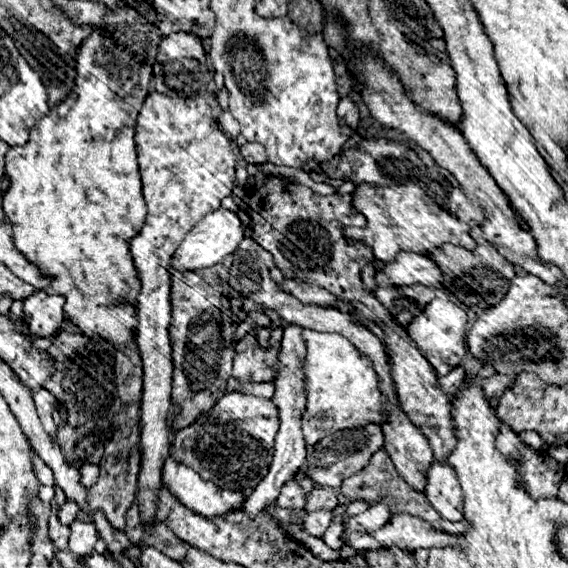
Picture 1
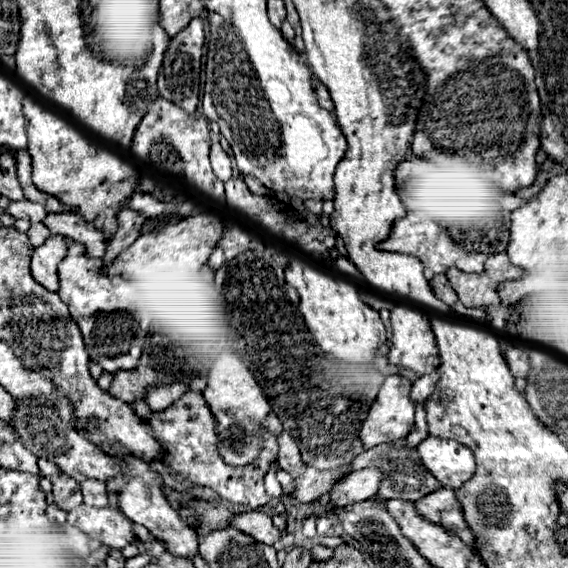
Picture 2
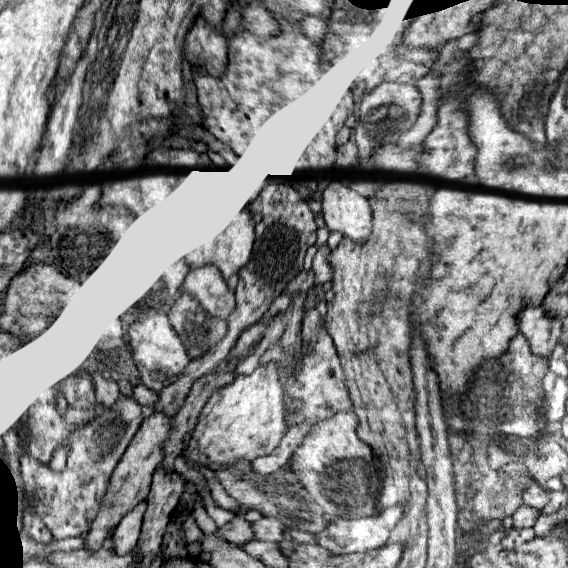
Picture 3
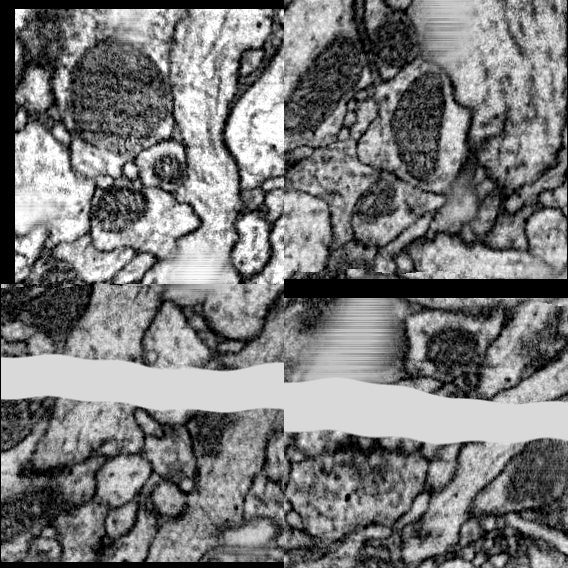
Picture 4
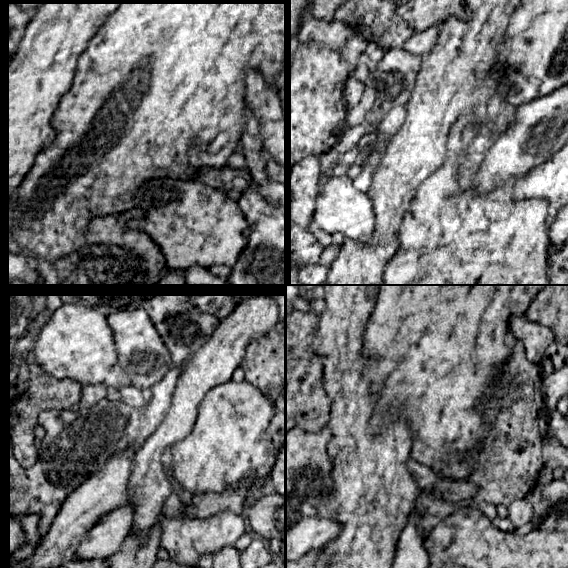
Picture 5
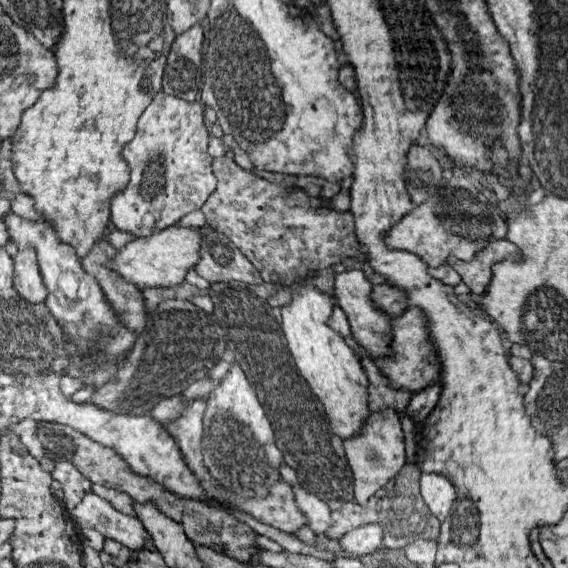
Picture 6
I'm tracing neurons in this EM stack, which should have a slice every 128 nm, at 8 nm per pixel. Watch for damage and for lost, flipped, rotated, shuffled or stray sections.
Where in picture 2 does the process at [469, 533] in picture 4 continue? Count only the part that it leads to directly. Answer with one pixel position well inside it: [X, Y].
[96, 493]

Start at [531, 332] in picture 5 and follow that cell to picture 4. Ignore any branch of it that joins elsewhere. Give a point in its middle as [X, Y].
[547, 236]

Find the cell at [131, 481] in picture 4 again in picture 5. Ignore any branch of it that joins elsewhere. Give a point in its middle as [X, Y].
[104, 538]

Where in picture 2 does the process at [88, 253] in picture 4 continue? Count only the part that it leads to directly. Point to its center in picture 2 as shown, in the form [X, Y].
[481, 291]

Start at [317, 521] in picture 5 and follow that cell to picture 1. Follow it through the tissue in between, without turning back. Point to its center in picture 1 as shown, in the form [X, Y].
[200, 497]

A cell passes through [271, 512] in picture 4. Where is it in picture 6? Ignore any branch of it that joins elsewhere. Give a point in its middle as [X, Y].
[400, 510]

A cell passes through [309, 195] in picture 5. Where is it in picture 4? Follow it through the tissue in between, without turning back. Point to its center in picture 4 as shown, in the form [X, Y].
[367, 113]

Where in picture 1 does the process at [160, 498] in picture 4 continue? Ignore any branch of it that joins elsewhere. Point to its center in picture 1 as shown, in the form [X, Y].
[317, 522]

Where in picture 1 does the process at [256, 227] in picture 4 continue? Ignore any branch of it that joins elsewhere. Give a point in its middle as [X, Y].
[422, 401]

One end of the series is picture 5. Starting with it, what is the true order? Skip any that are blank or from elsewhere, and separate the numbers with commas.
5, 3, 1, 6, 2, 4

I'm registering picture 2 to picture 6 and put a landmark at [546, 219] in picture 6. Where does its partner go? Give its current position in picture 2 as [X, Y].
[553, 219]

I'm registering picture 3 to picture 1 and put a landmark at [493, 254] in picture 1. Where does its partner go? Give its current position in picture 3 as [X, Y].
[70, 222]

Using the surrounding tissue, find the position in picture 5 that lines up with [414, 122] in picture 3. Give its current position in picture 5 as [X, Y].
[415, 87]

